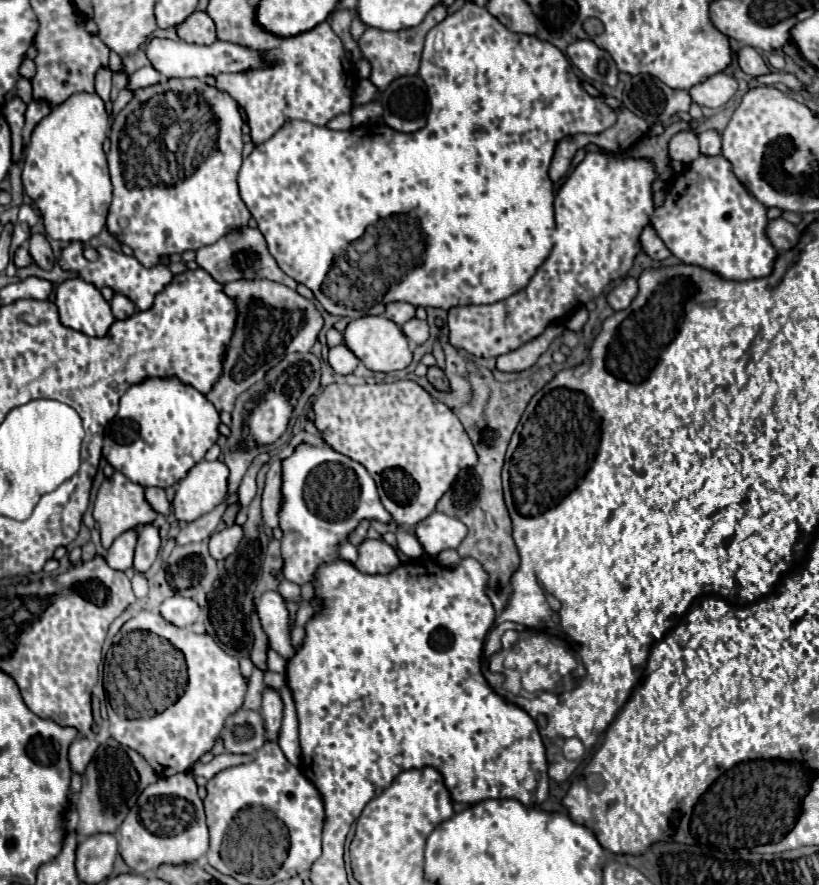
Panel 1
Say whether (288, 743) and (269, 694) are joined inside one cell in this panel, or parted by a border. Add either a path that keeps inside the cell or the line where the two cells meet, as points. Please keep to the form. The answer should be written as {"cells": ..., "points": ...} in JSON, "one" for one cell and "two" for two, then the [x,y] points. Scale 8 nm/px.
{"cells":"two","points":[[276,690],[280,694],[280,697],[282,698],[282,703],[284,704],[283,719],[280,728],[280,733],[278,736],[278,742]]}

